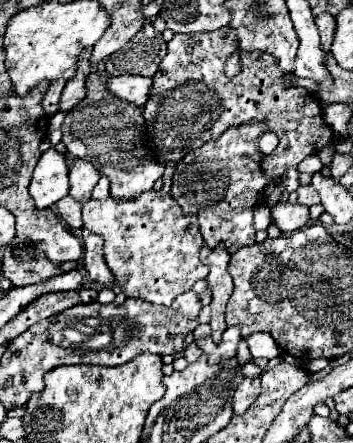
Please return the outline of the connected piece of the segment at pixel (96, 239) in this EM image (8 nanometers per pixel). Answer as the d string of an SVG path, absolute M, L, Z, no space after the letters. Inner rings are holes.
M83 234L83 244L85 244L85 268L91 276L93 282L99 282L103 286L113 286L115 284L115 276L113 272L109 272L105 258L103 258L103 240L97 234Z

